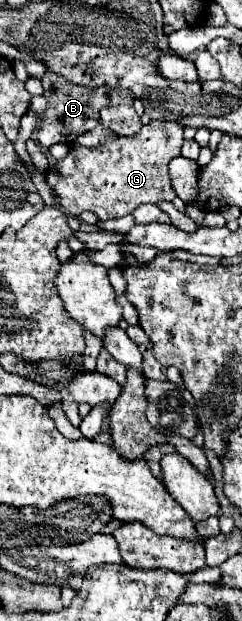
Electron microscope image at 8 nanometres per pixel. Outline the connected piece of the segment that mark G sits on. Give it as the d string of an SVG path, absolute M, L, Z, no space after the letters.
M151 120L147 126L143 126L135 136L117 136L113 140L107 140L99 148L71 148L69 154L63 160L57 160L55 166L47 172L47 184L53 188L53 194L57 198L57 204L63 206L63 210L69 216L79 216L85 210L91 210L97 214L99 220L111 220L121 218L125 214L131 214L139 204L145 202L159 202L159 200L173 200L177 194L171 186L169 178L169 162L181 154L183 144L183 126L177 120L161 122Z

